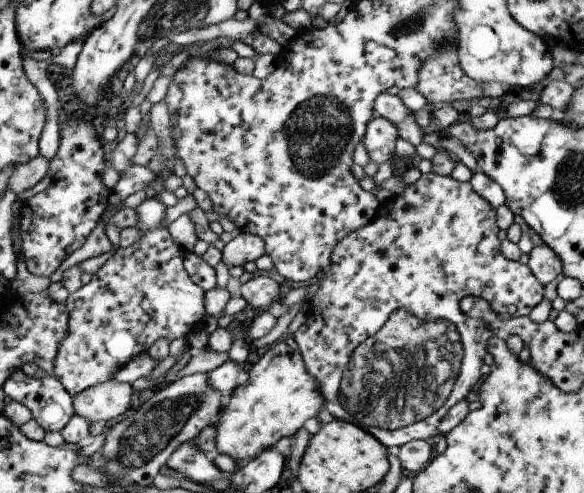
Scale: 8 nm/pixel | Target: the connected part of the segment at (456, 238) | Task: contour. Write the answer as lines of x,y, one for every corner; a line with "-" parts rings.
429,171
422,174
415,183
405,187
400,194
391,195
372,222
362,226
361,229
354,230
342,242
338,242
337,248
333,252
332,266
330,266
329,271
321,276
320,290
310,301
307,319
293,334
310,374
314,378
318,378
318,382
321,383
321,392
326,396
326,410
334,419
346,420
350,418
356,421
358,425
367,428
387,447
401,447
408,445
413,440
420,439
430,441
430,436
436,434
436,426
440,424
442,416
458,400
466,399
466,394
470,392
470,388
480,378
478,368
482,366
482,356
486,352
484,342
492,336
486,322
472,319
469,315
466,315
461,310
460,302
465,297
478,297
480,300
486,301
492,314
496,314
498,318
507,319
528,316
530,310
543,299
545,286
542,286
538,279
534,278
528,265
520,264
518,261
506,260
502,256
496,235
498,230
495,209
472,190
469,181
460,182
450,176
442,176

